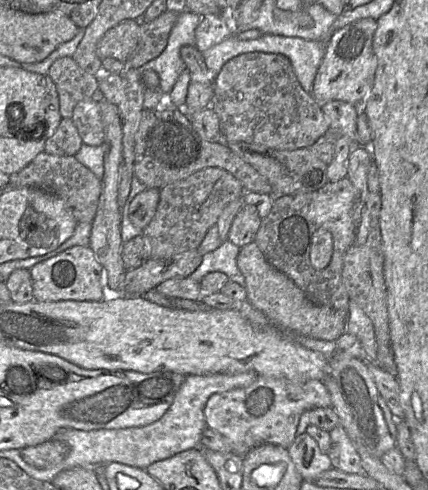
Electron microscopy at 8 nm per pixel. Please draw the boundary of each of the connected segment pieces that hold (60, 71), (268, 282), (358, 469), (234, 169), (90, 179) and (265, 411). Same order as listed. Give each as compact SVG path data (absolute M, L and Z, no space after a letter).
M72 56L54 61L47 75L56 86L62 118L72 119L79 102L98 96L97 77L82 70Z
M254 241L240 248L237 256L237 266L245 279L247 300L254 308L265 314L280 330L291 330L304 336L325 341L336 341L346 331L345 317L328 306L317 305L311 302L289 277L274 268L266 260Z
M338 425L329 431L331 445L327 452L332 468L349 474L362 474L361 458L346 430Z
M183 108L143 111L135 134L134 176L147 188L161 189L208 167L218 167L230 172L241 182L245 191L273 195L268 180L232 152L226 143L203 138Z
M45 151L38 154L22 170L9 175L9 184L39 189L60 197L71 209L78 223L90 222L92 224L102 192L101 179L97 178L74 156L57 156Z
M258 376L248 387L211 395L204 407L204 418L207 427L228 438L233 452L243 456L253 447L264 443L288 449L297 435L301 414L314 408L327 408L331 405L330 393L322 381L292 381Z

